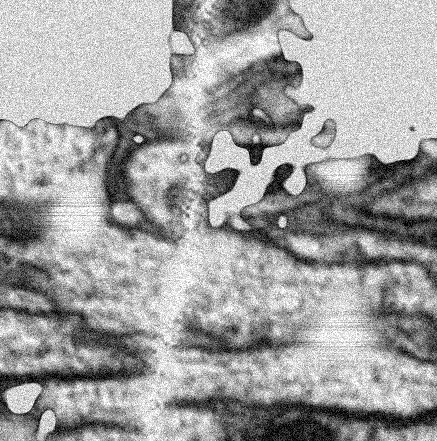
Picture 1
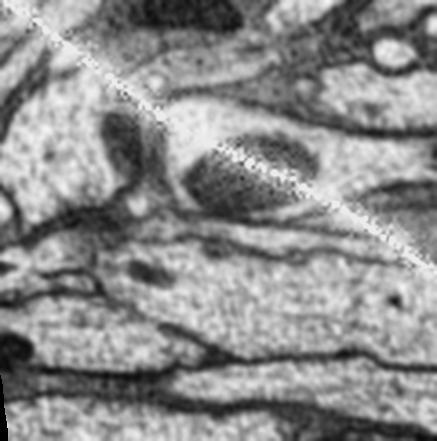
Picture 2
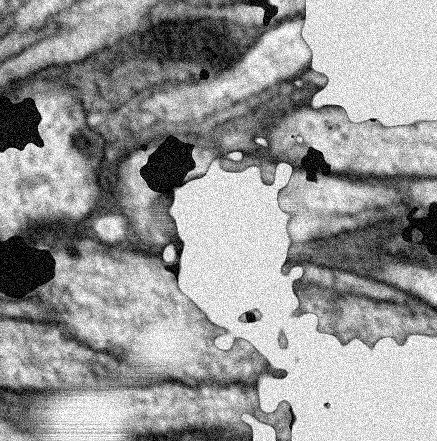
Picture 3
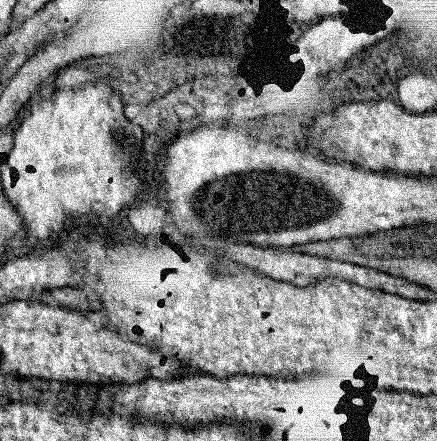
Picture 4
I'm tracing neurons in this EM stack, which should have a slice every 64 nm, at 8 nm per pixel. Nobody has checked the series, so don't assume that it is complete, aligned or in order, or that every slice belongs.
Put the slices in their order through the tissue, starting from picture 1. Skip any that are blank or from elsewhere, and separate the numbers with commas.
1, 3, 4, 2

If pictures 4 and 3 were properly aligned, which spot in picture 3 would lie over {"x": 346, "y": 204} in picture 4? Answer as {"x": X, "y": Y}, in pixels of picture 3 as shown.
{"x": 310, "y": 206}

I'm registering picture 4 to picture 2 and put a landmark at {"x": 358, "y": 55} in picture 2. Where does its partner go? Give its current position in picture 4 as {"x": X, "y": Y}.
{"x": 385, "y": 93}

